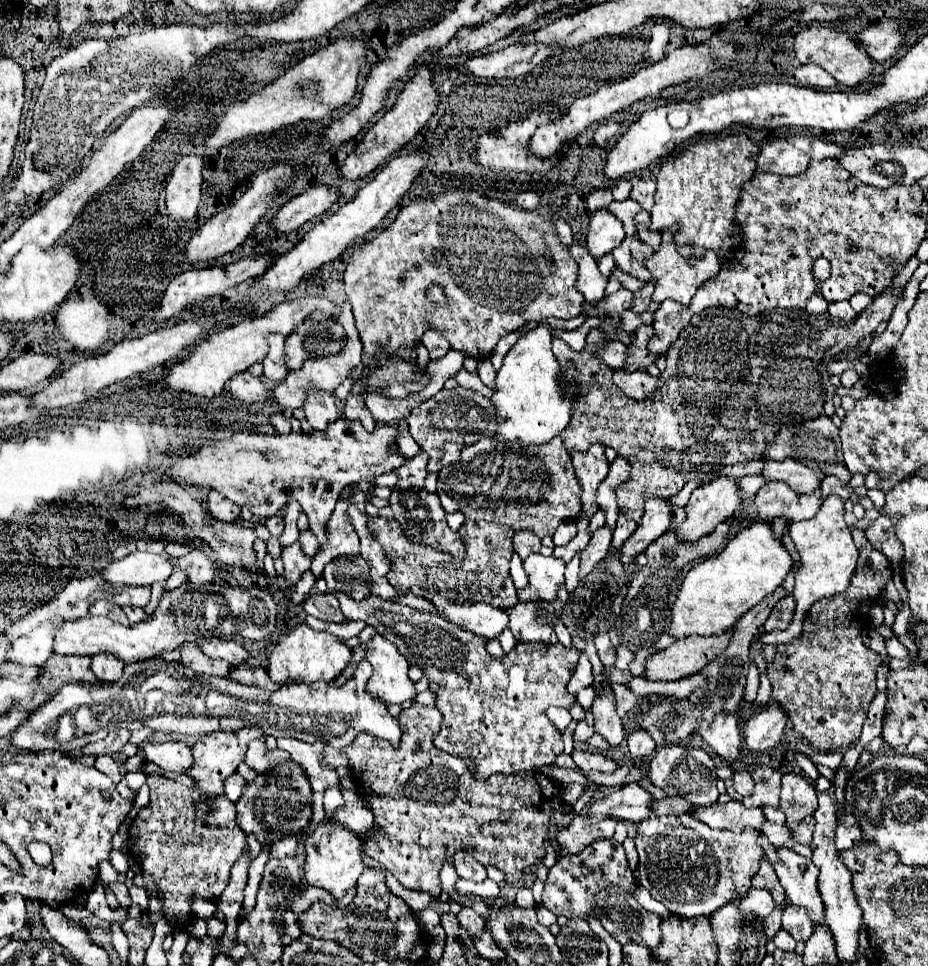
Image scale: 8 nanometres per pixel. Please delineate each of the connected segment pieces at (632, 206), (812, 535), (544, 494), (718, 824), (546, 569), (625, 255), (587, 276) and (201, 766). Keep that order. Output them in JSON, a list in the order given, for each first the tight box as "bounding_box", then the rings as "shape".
[{"bounding_box":[606,199,640,235],"shape":[[[626,199],[622,203],[612,201],[606,211],[610,211],[612,215],[616,215],[616,219],[620,219],[624,223],[624,231],[626,235],[634,235],[636,233],[636,225],[634,225],[634,215],[640,211],[640,205],[636,205],[636,201]]]},{"bounding_box":[758,495,858,645],"shape":[[[828,495],[824,499],[820,511],[816,513],[816,517],[798,521],[798,523],[790,523],[790,537],[796,545],[796,551],[800,553],[800,567],[796,571],[796,585],[792,591],[792,597],[796,601],[796,611],[794,611],[792,623],[786,629],[759,636],[758,640],[763,645],[790,643],[792,639],[800,637],[802,619],[808,613],[808,609],[824,597],[834,597],[834,595],[842,593],[848,587],[848,581],[856,569],[858,549],[852,541],[846,521],[844,521],[844,501],[838,495]]]},{"bounding_box":[436,437,580,539],"shape":[[[484,437],[476,441],[474,445],[466,447],[462,451],[462,457],[458,463],[444,467],[438,471],[438,489],[436,489],[442,507],[446,513],[460,511],[466,519],[486,519],[510,525],[514,531],[528,529],[536,533],[540,539],[546,535],[554,535],[554,529],[566,521],[566,519],[578,519],[580,517],[580,483],[576,481],[576,475],[572,473],[572,461],[566,453],[562,441],[554,437],[552,441],[536,447],[524,449],[522,445],[508,445],[504,441],[496,441],[490,437]]]},{"bounding_box":[690,799,766,833],"shape":[[[734,799],[726,805],[714,803],[708,807],[694,807],[690,815],[698,821],[704,821],[712,829],[730,829],[732,833],[742,833],[748,825],[760,831],[766,821],[762,809],[746,809],[740,801]]]},{"bounding_box":[518,553,564,601],"shape":[[[532,553],[522,561],[522,567],[528,575],[528,585],[518,589],[518,601],[556,601],[556,589],[564,583],[564,561],[554,555],[544,557],[540,553]]]},{"bounding_box":[612,237,654,281],"shape":[[[626,237],[622,241],[622,245],[612,251],[612,257],[614,257],[616,265],[622,271],[626,271],[628,275],[642,279],[642,281],[650,281],[648,269],[644,269],[644,257],[650,257],[652,253],[654,253],[654,249],[648,247],[646,243],[642,243],[638,237]]]},{"bounding_box":[570,243,608,303],"shape":[[[574,243],[570,247],[572,257],[578,263],[578,281],[576,281],[576,289],[584,295],[584,299],[588,303],[600,303],[604,299],[604,291],[606,291],[606,283],[608,279],[598,271],[598,265],[594,261],[594,257],[586,251],[586,247]]]},{"bounding_box":[186,727,264,819],"shape":[[[244,727],[238,733],[234,733],[234,731],[222,731],[222,733],[218,733],[216,731],[216,733],[204,735],[196,745],[192,745],[194,765],[192,765],[192,769],[186,775],[190,775],[192,779],[196,779],[196,785],[200,785],[202,789],[210,789],[210,793],[208,793],[210,797],[196,801],[196,817],[202,819],[202,817],[206,817],[210,813],[210,801],[224,793],[224,779],[230,777],[236,771],[236,767],[244,761],[248,743],[254,739],[261,738],[263,735],[264,733],[261,729]]]}]

